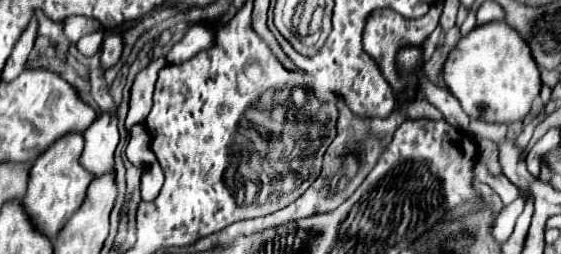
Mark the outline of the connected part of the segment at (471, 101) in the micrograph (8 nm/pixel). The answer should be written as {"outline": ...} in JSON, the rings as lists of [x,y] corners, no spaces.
{"outline":[[[490,22],[484,26],[476,26],[468,36],[460,38],[456,48],[450,50],[444,62],[444,82],[450,88],[450,92],[458,98],[462,110],[470,118],[482,122],[498,122],[498,124],[510,124],[522,120],[530,112],[532,102],[542,88],[540,68],[538,64],[534,64],[528,44],[506,22]]]}

